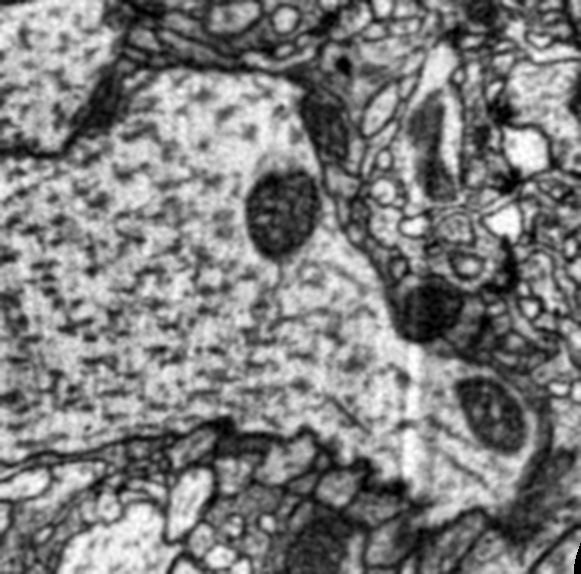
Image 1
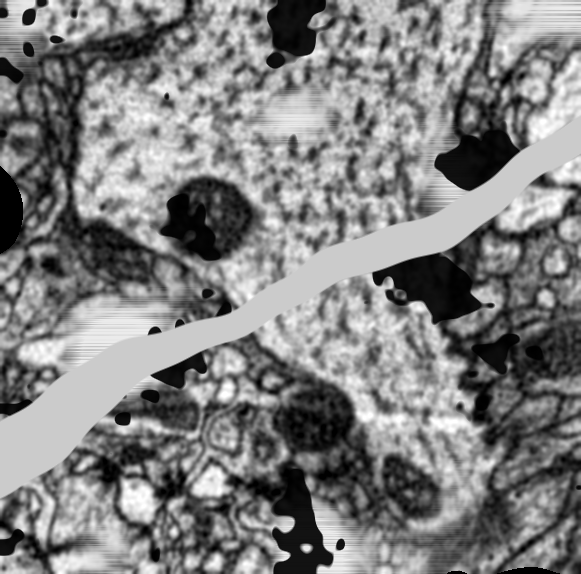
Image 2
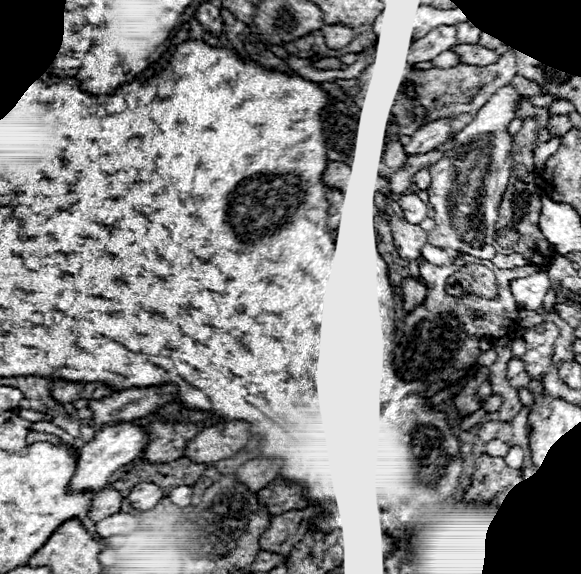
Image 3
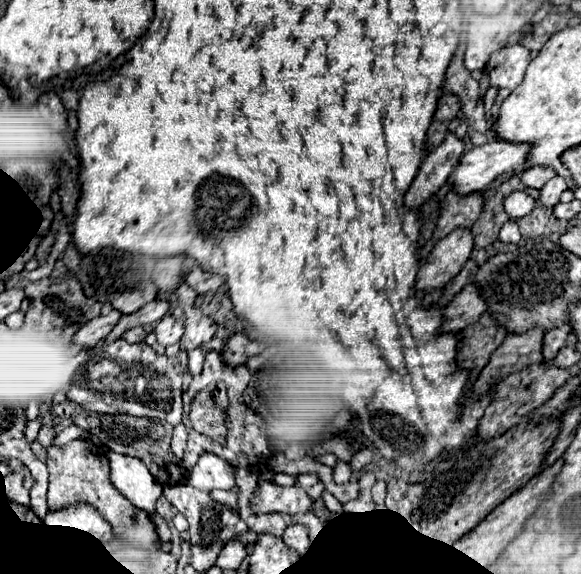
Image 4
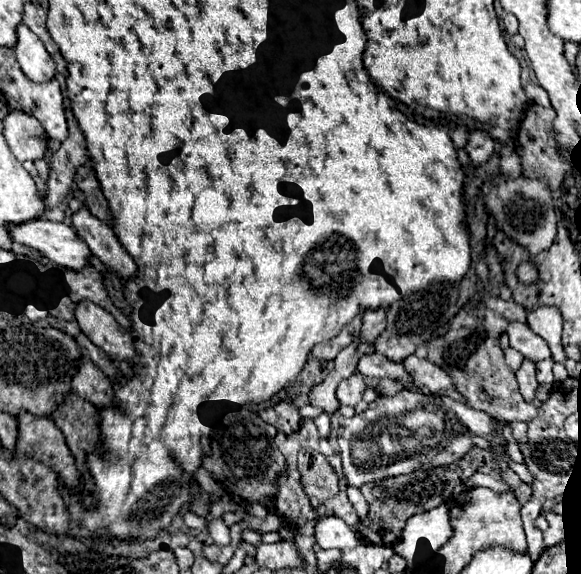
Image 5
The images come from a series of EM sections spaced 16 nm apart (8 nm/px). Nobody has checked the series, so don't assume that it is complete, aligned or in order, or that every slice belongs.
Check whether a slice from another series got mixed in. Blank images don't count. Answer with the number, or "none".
none

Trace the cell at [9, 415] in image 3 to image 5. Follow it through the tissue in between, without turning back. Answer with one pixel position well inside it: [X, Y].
[23, 135]

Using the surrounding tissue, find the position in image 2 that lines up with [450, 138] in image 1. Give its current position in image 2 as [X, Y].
[136, 423]

